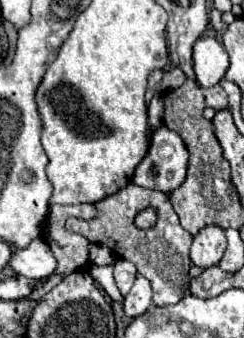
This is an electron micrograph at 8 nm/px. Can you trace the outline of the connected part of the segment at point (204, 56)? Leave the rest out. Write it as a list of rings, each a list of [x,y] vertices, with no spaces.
[[[204,35],[194,43],[194,73],[202,87],[212,87],[220,83],[228,67],[228,53],[218,39]]]

